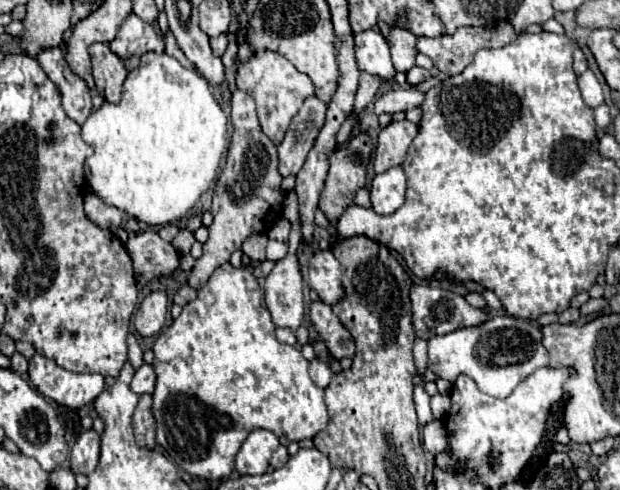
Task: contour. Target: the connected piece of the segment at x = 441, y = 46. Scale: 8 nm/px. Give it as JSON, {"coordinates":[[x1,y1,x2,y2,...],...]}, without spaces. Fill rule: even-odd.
{"coordinates":[[500,21,500,23,494,23,492,27,484,29,484,27,460,27,454,35,440,35,440,37,420,37,416,49,424,55,428,55,434,65,446,75,446,77,452,77,456,73,462,73,464,67,472,61,474,53,478,49,484,49,484,47,504,47,508,43,512,43,520,33,514,31,514,25,510,21]]}

